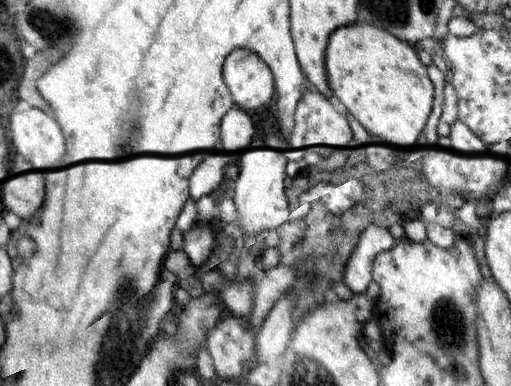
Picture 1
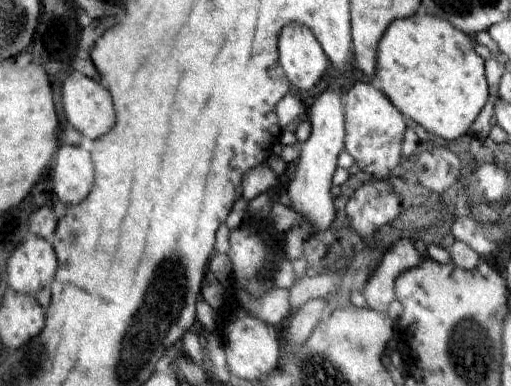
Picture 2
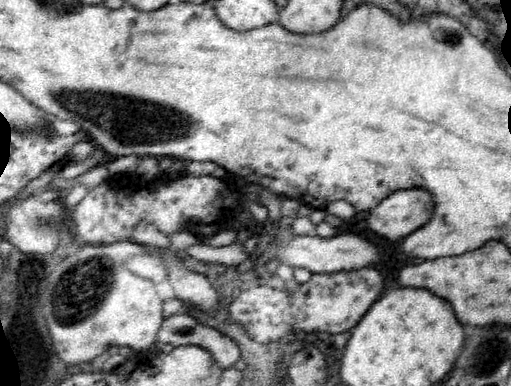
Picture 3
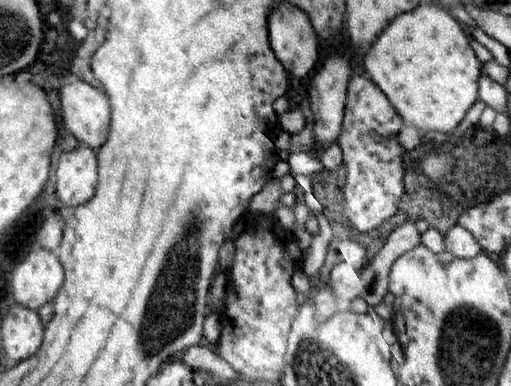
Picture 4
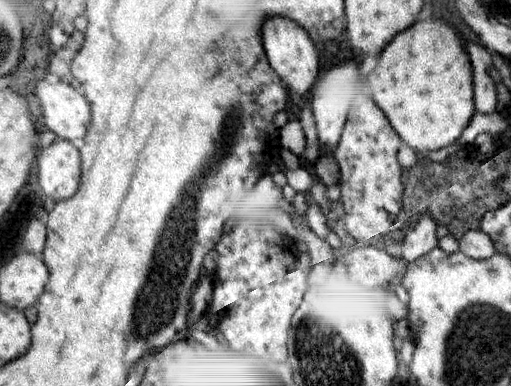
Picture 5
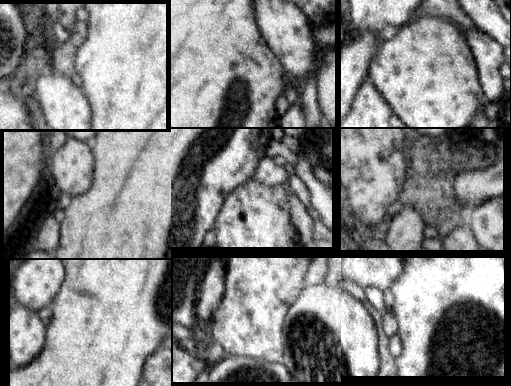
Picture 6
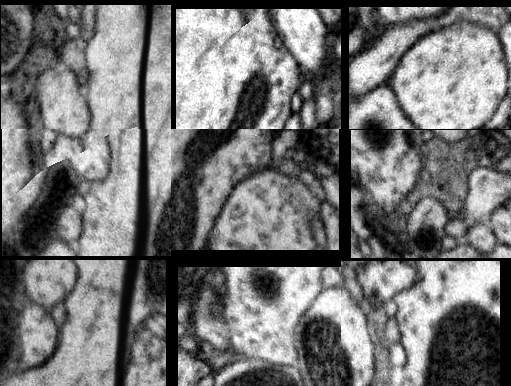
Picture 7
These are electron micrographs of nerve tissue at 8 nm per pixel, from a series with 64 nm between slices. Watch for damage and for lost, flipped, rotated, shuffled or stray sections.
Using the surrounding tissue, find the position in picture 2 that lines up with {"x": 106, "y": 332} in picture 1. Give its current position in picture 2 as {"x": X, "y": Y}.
{"x": 125, "y": 333}

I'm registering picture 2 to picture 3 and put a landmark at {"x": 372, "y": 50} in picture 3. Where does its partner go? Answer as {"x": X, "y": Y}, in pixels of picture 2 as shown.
{"x": 134, "y": 54}

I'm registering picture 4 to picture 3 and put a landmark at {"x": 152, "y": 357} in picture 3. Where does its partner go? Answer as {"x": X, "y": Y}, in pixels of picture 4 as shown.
{"x": 395, "y": 314}

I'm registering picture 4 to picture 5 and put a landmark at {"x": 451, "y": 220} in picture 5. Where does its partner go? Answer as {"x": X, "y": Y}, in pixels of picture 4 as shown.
{"x": 437, "y": 216}

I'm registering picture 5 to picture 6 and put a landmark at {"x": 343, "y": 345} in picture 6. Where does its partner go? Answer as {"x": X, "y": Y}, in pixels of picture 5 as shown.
{"x": 359, "y": 347}

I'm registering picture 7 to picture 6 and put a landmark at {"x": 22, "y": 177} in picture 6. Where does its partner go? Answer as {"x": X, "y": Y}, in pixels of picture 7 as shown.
{"x": 14, "y": 177}

